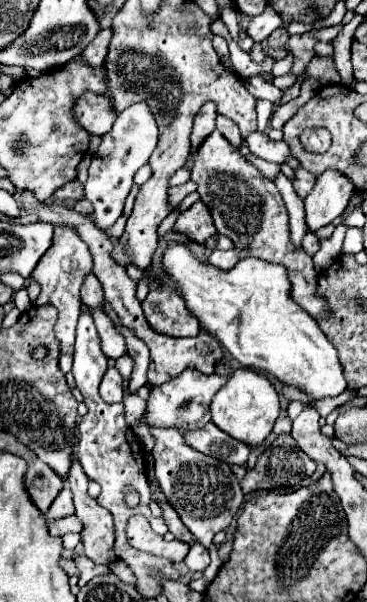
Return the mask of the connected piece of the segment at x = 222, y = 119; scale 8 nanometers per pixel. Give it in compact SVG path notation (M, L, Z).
M217 115L217 131L223 133L233 147L241 147L243 139L241 139L239 125L235 125L235 121L231 121L231 119L225 117L225 115Z

